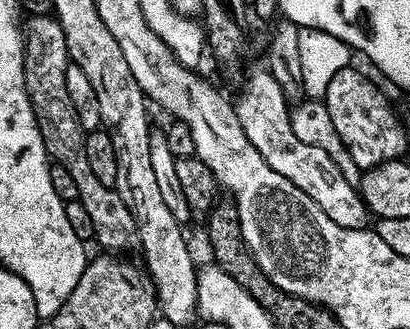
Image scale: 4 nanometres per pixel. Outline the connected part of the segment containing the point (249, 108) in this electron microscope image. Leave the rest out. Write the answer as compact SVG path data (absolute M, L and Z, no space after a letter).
M261 69L246 81L241 96L235 99L235 106L239 125L243 125L243 133L247 133L247 141L259 149L263 161L267 161L275 173L283 173L287 181L303 189L303 193L307 193L307 197L311 197L311 201L315 201L315 205L319 205L319 209L323 209L323 213L327 213L335 225L356 231L364 231L370 226L371 212L361 198L360 190L349 183L343 173L339 173L335 161L331 161L323 149L303 145L303 141L295 137L295 129L291 129L289 120L291 103L285 99L283 89L269 70Z

